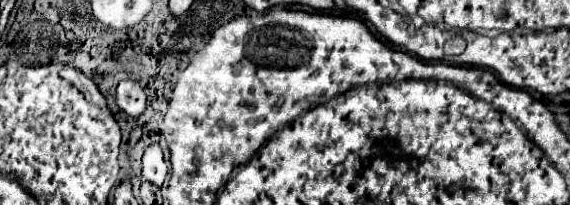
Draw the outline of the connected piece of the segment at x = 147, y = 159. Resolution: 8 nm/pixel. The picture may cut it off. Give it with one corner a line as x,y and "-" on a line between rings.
150,145
142,157
142,177
144,181
150,181
156,187
164,185
164,179
168,175
168,167
162,157
160,145

